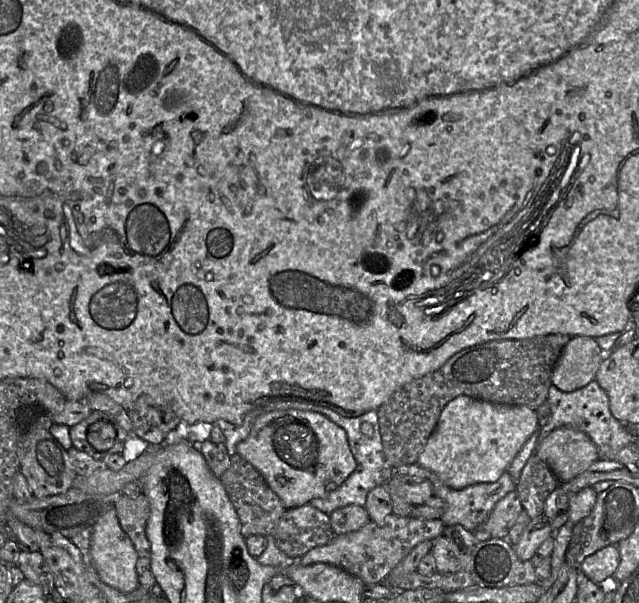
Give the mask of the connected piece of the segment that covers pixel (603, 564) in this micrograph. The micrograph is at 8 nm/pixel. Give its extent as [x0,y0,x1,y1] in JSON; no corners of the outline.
[580,545,620,584]

